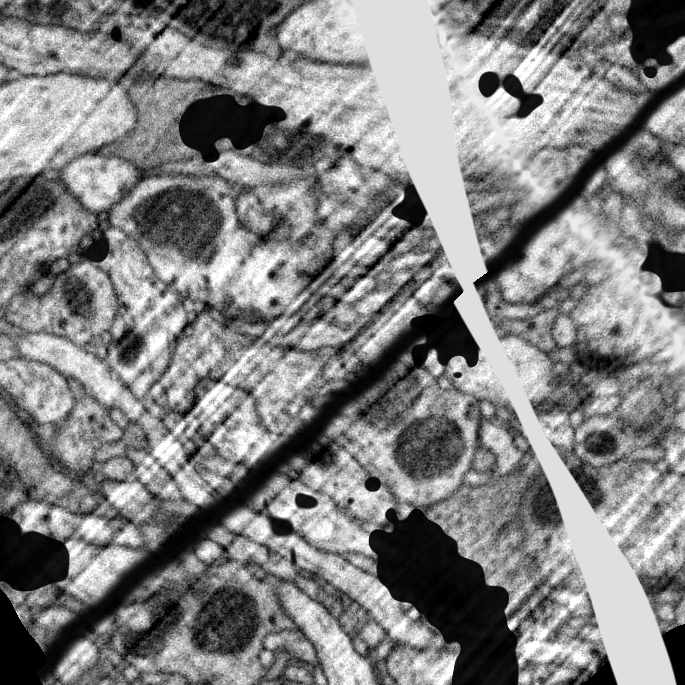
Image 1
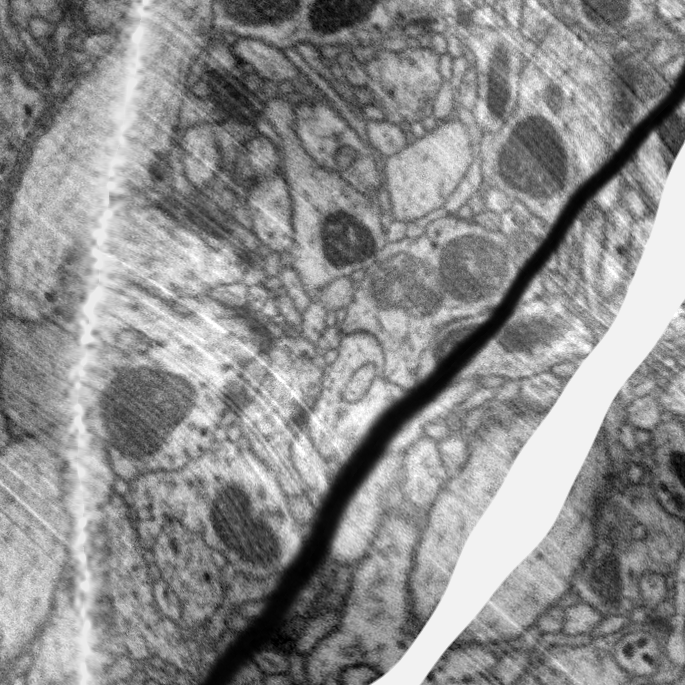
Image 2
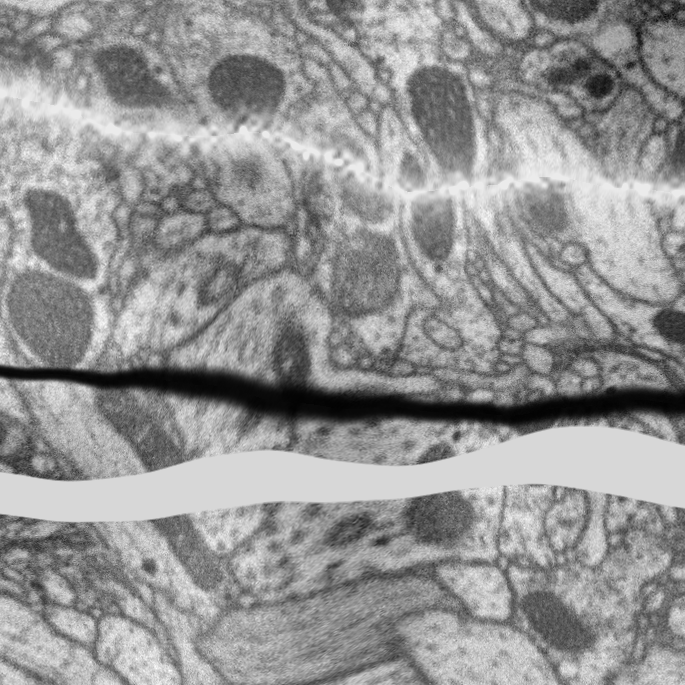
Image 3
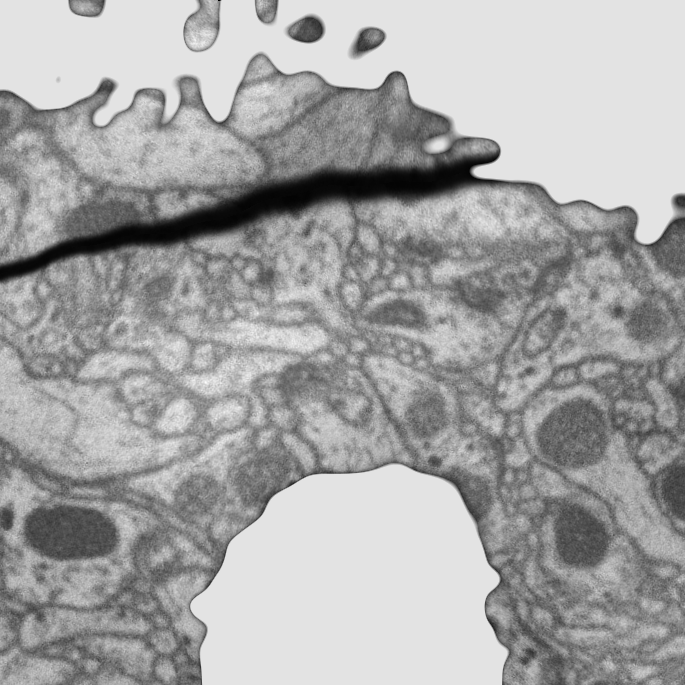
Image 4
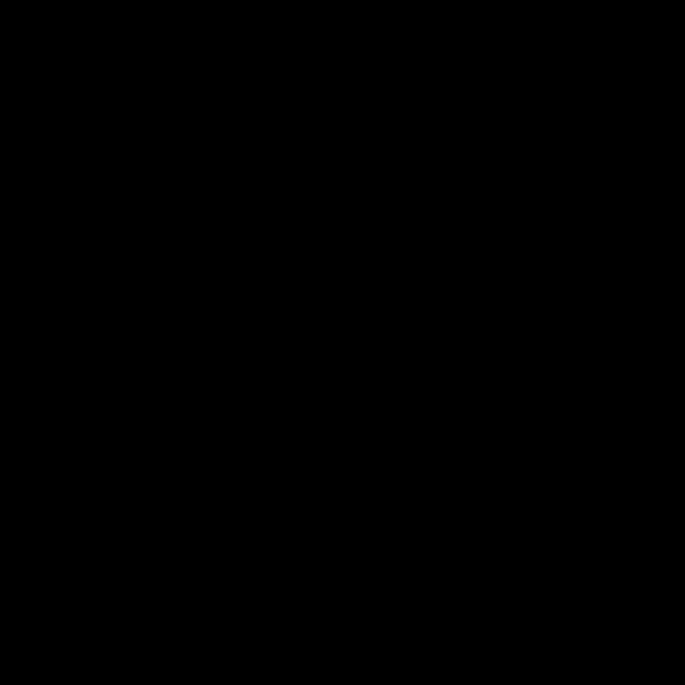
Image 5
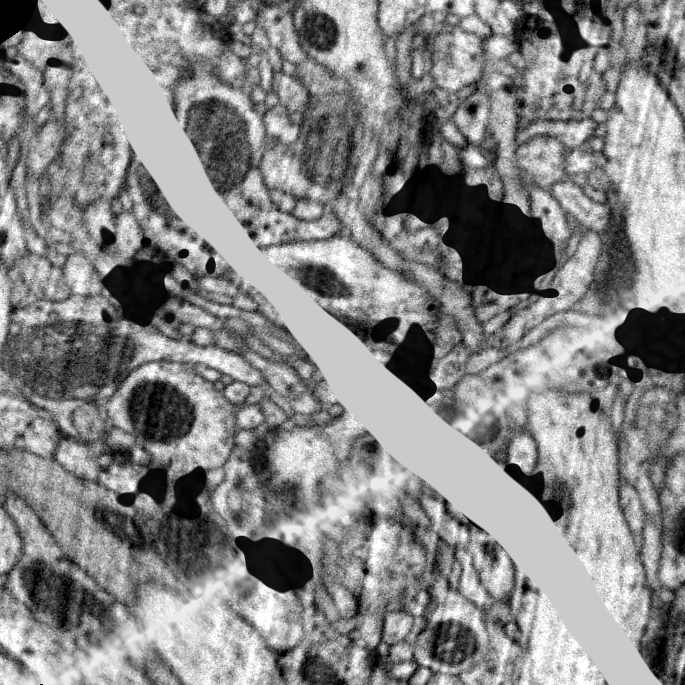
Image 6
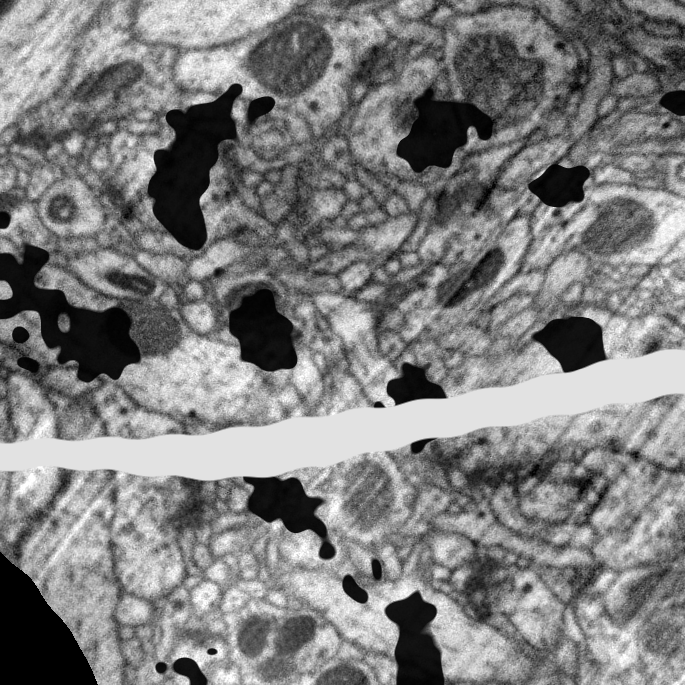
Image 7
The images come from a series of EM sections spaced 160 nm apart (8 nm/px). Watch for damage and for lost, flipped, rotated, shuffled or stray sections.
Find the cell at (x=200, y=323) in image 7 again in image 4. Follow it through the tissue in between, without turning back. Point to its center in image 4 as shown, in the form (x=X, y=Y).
(x=183, y=411)

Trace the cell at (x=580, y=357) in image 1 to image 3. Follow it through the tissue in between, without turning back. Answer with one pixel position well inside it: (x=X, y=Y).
(x=167, y=173)

